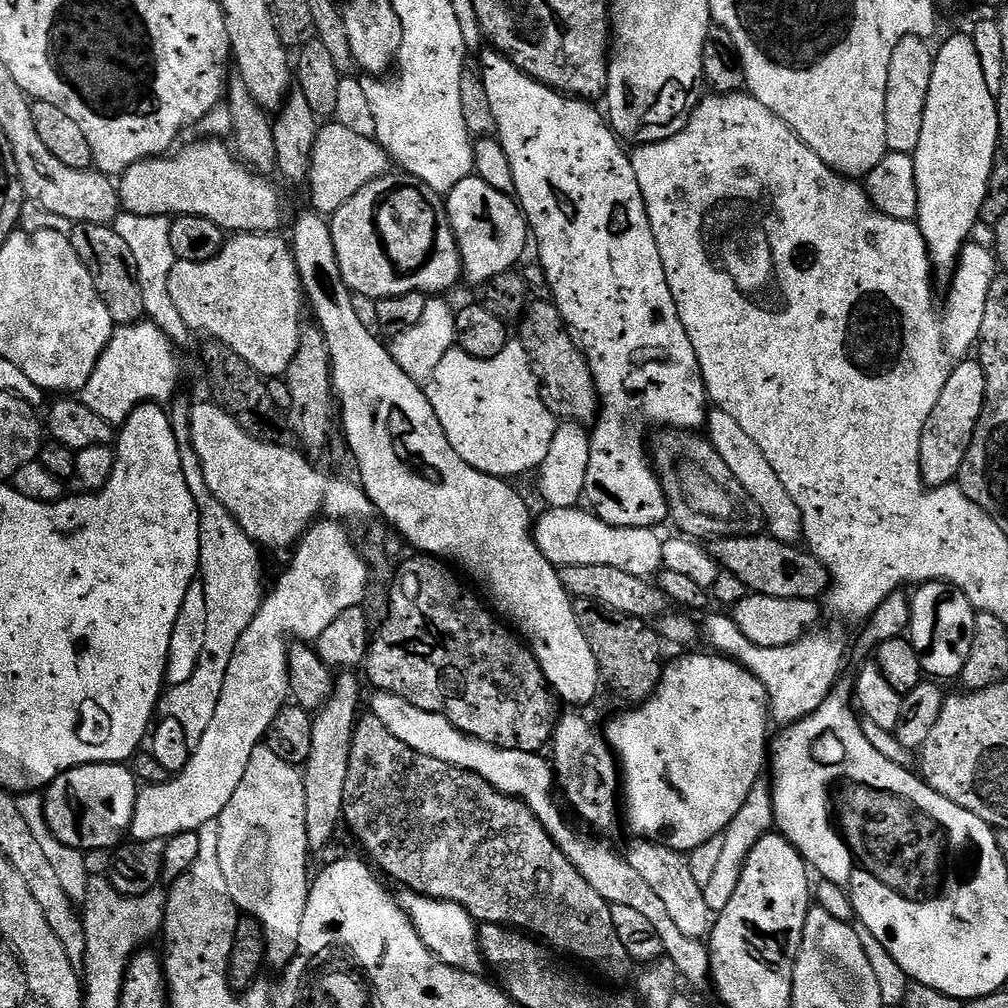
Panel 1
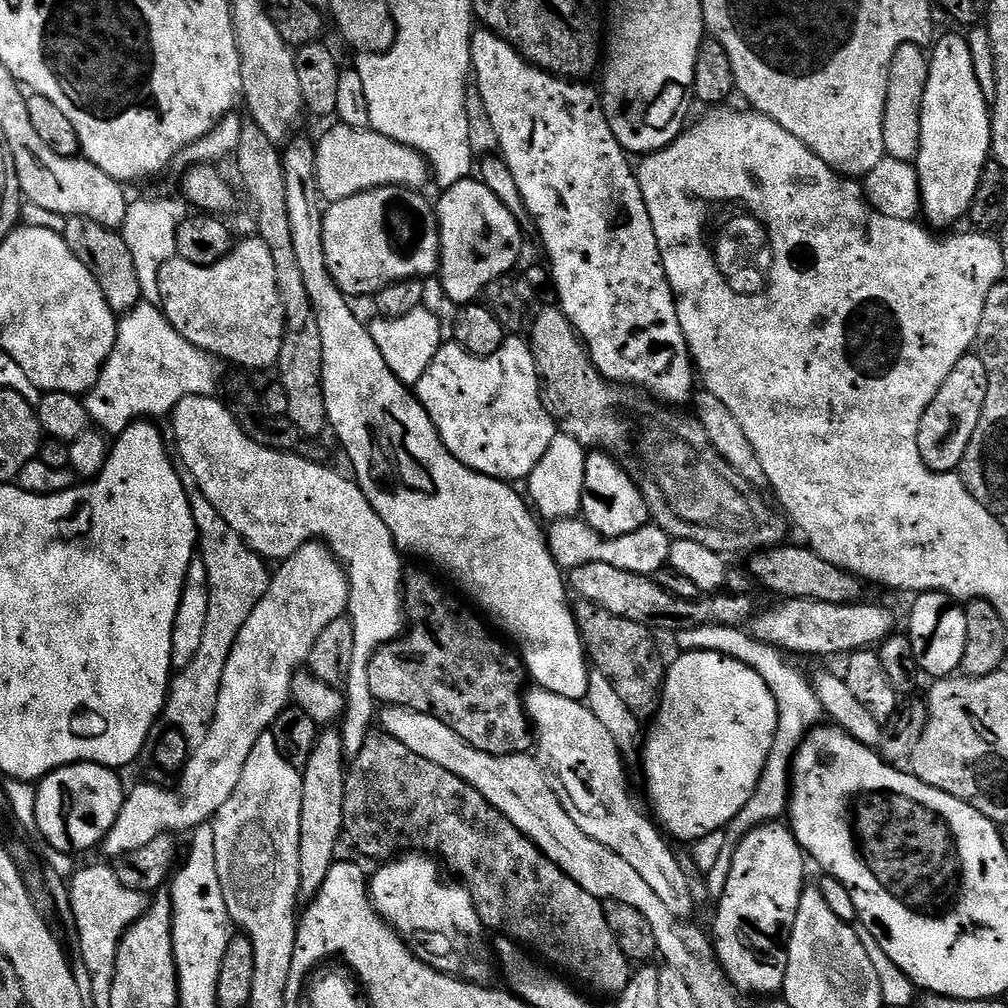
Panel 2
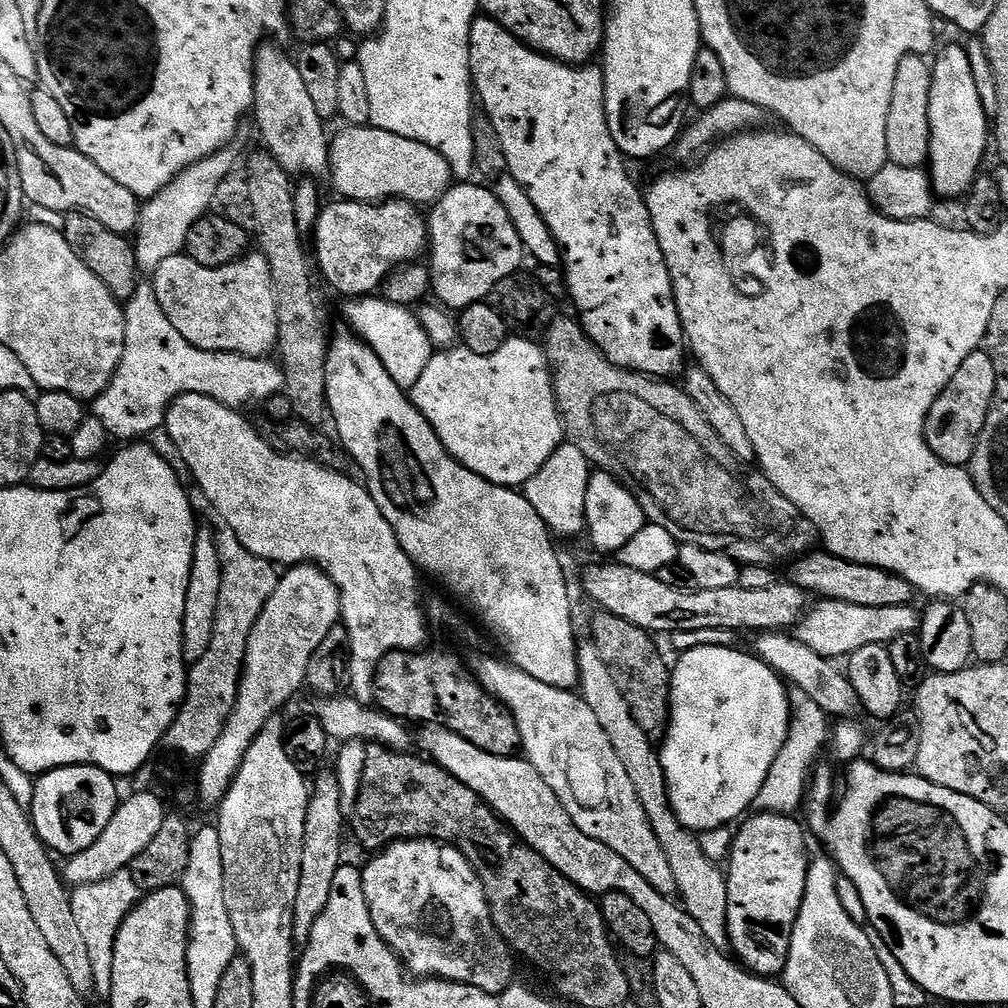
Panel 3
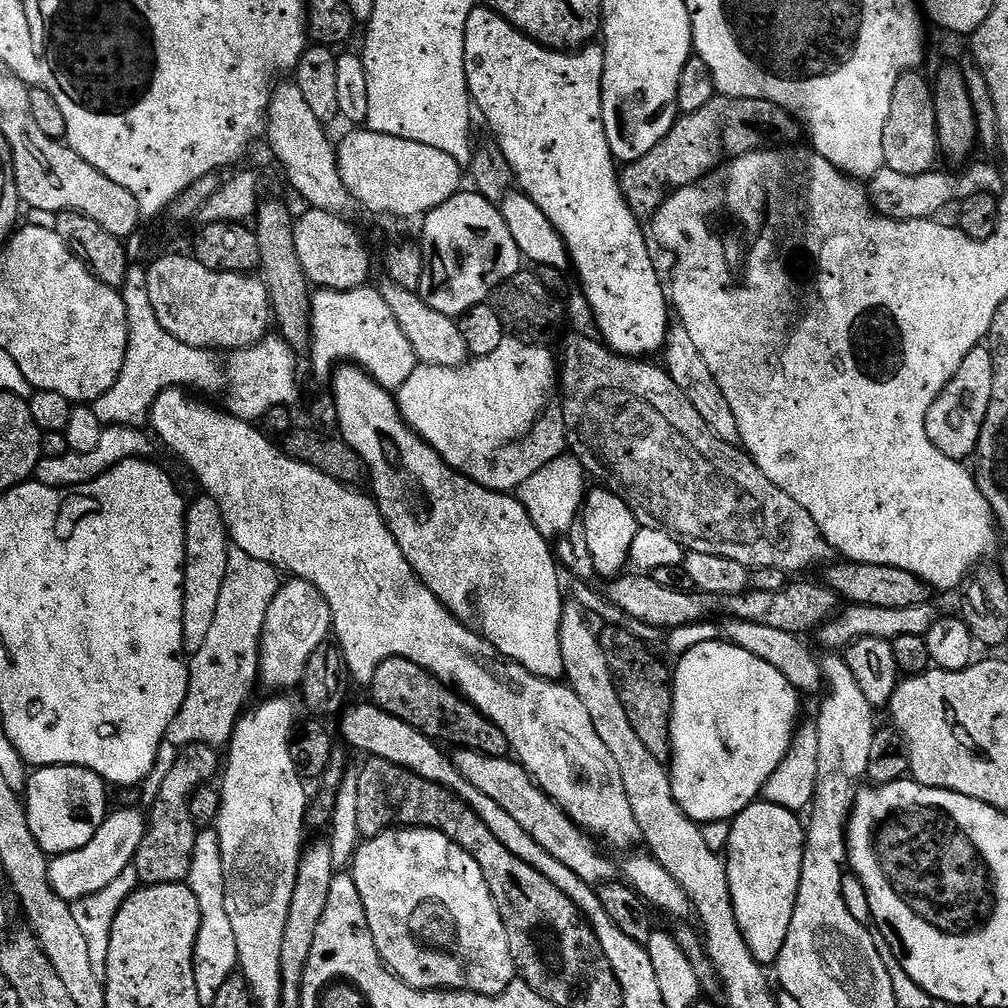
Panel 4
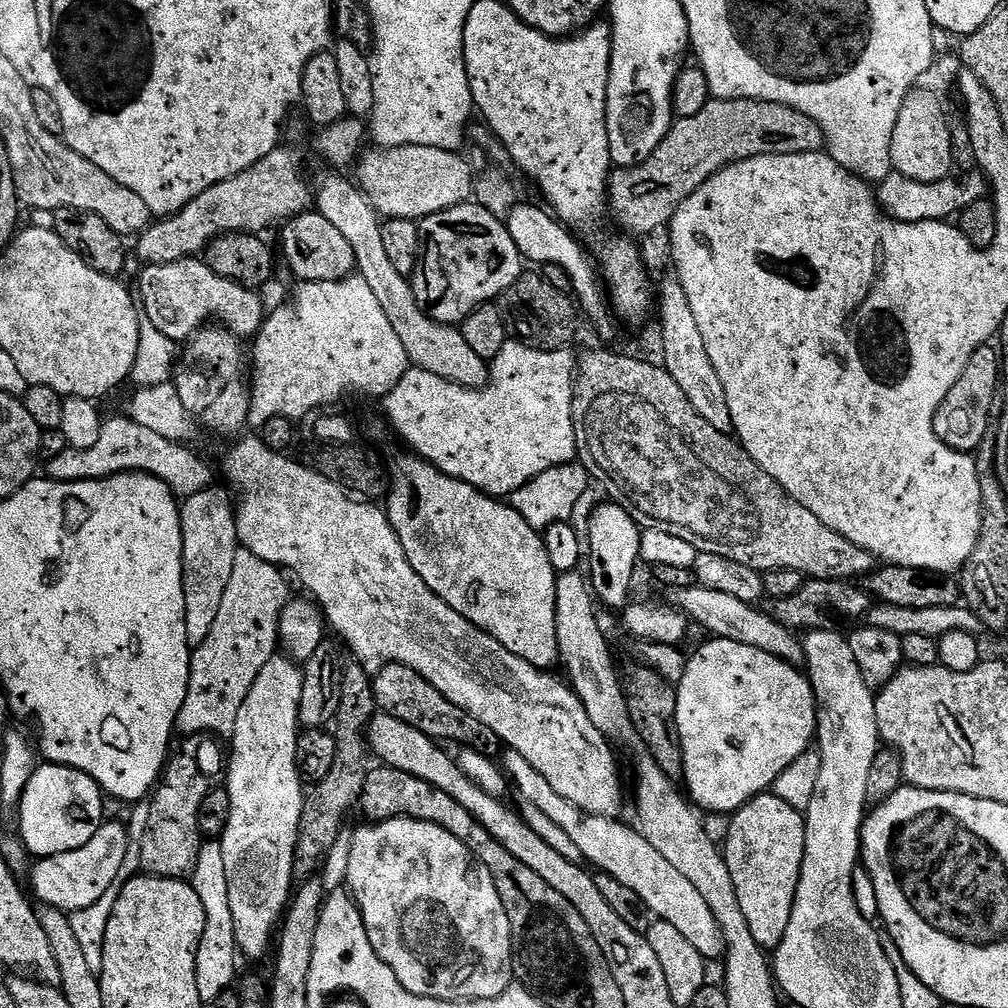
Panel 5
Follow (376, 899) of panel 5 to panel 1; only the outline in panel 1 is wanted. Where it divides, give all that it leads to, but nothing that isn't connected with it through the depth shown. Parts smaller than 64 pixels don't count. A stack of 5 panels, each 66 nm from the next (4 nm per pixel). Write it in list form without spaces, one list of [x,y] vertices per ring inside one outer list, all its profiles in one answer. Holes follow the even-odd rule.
[[[404,890],[401,893],[401,896],[398,896],[400,909],[410,918],[414,930],[418,932],[418,938],[422,938],[424,945],[442,963],[448,964],[452,968],[460,968],[464,972],[480,974],[485,971],[484,956],[480,952],[478,924],[467,910],[454,902],[420,896],[411,890]]]

